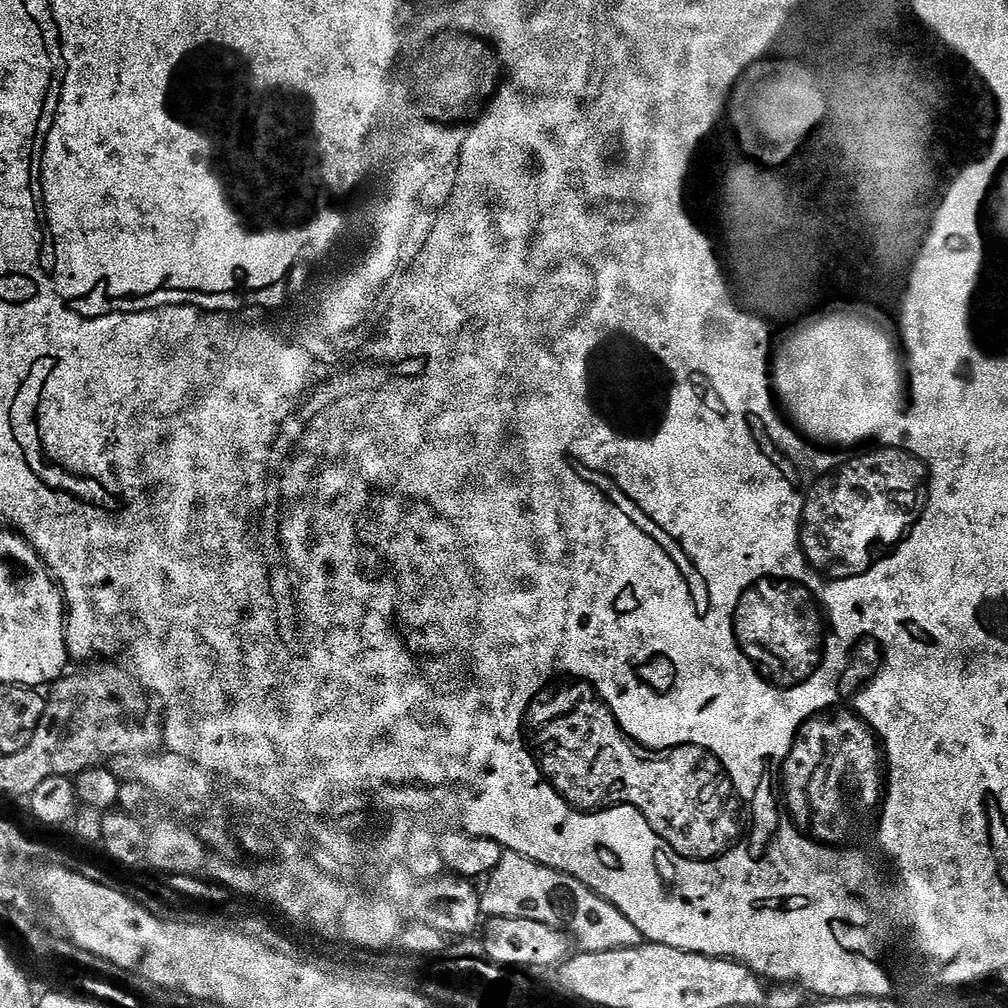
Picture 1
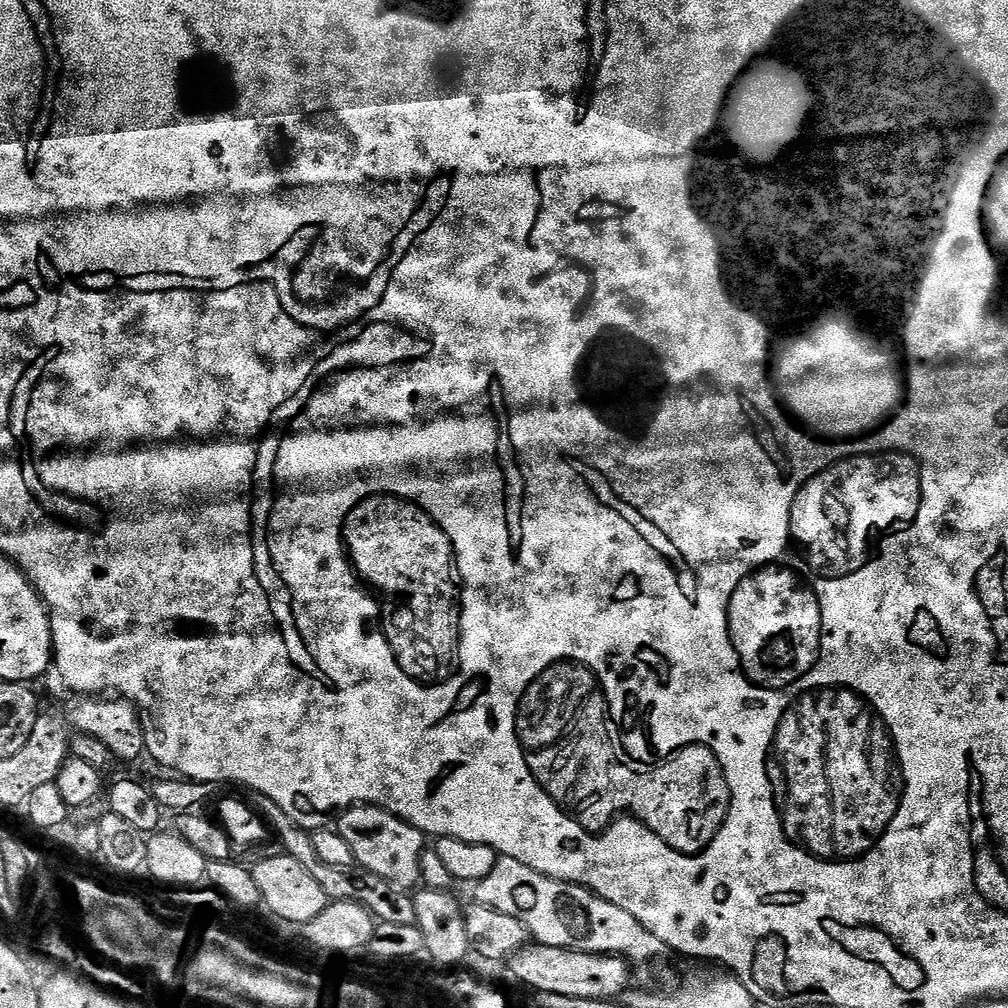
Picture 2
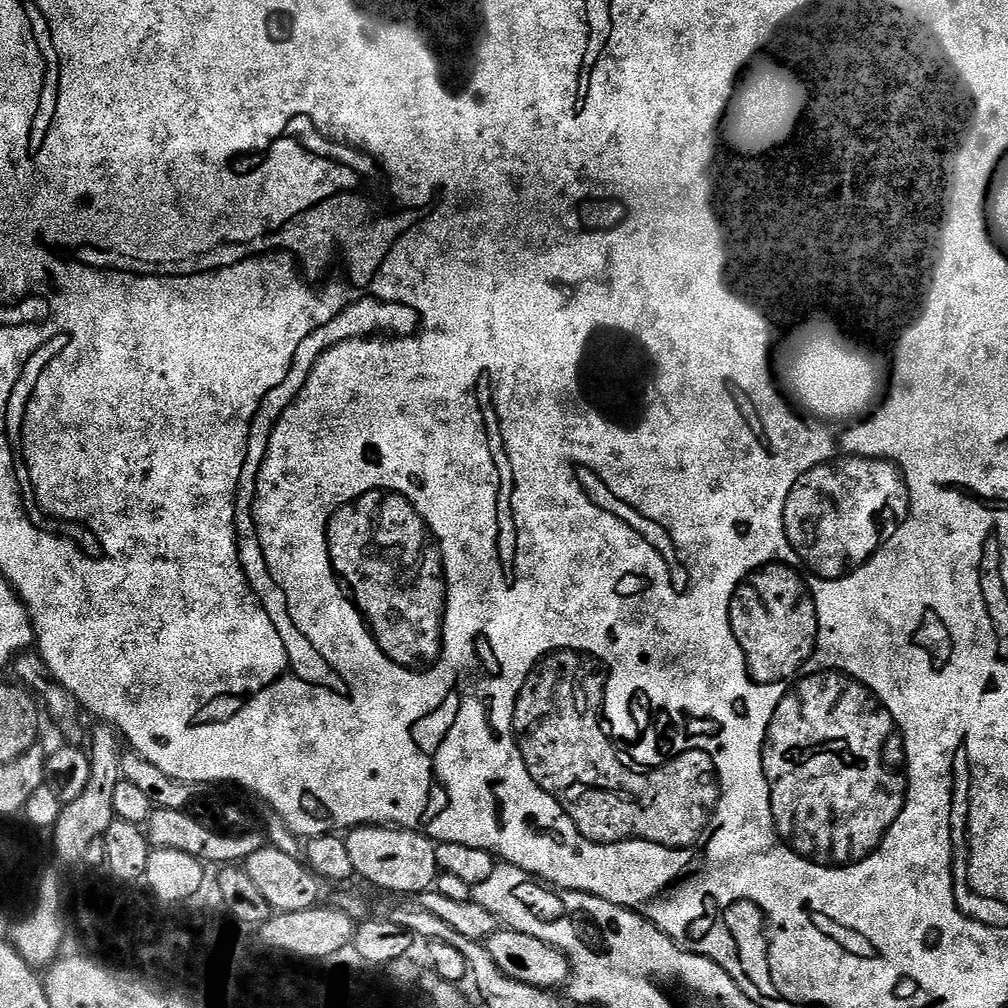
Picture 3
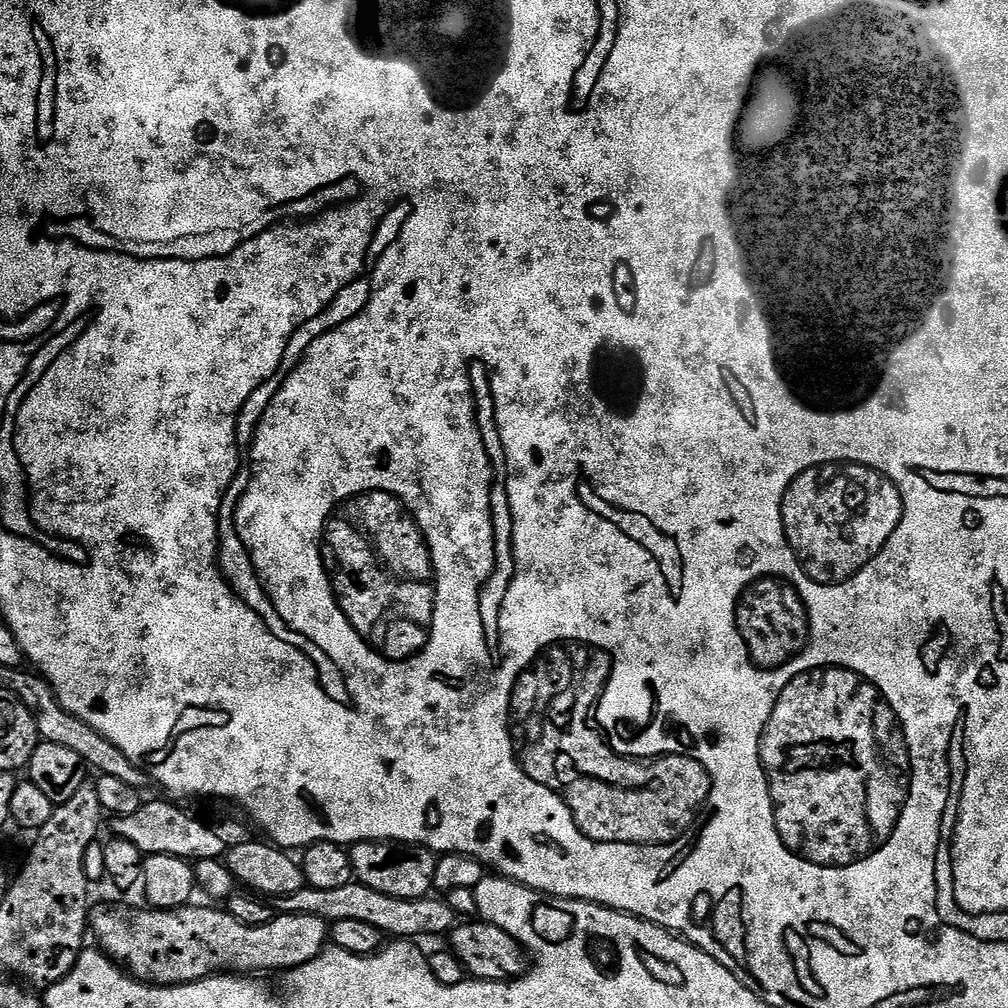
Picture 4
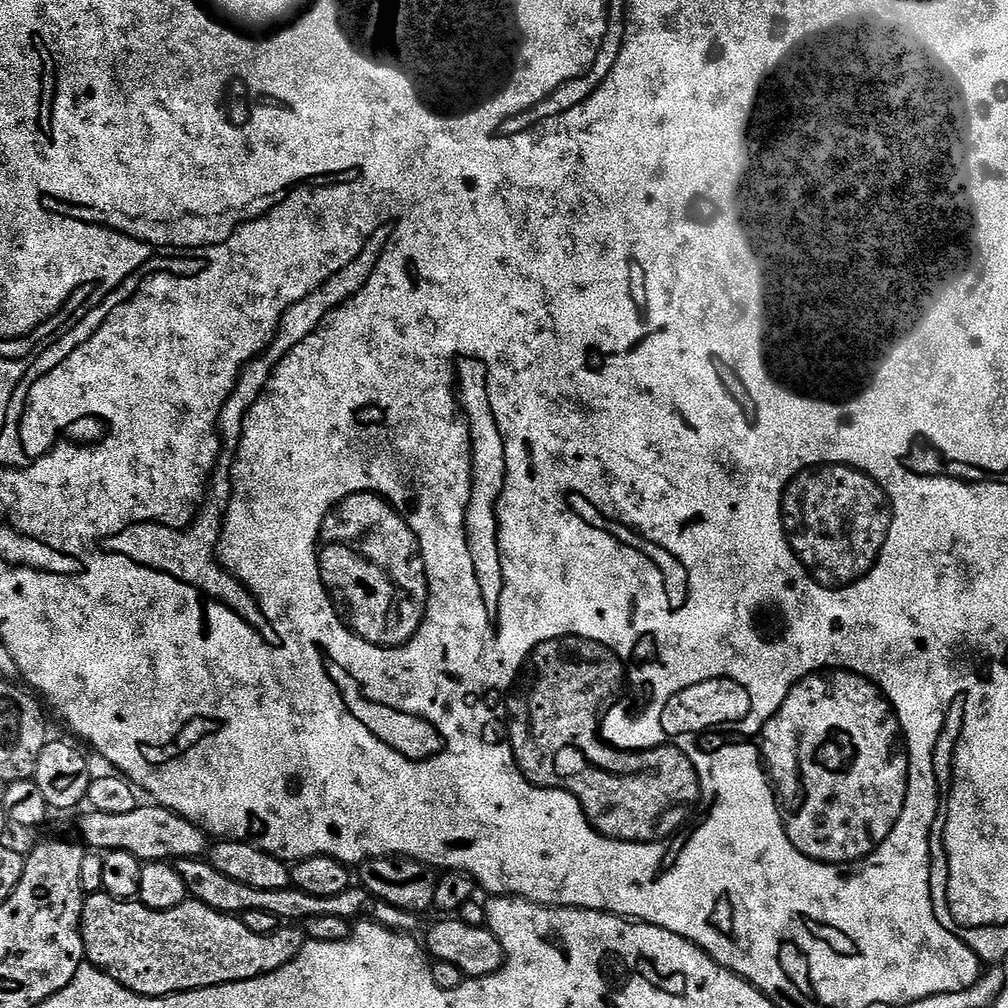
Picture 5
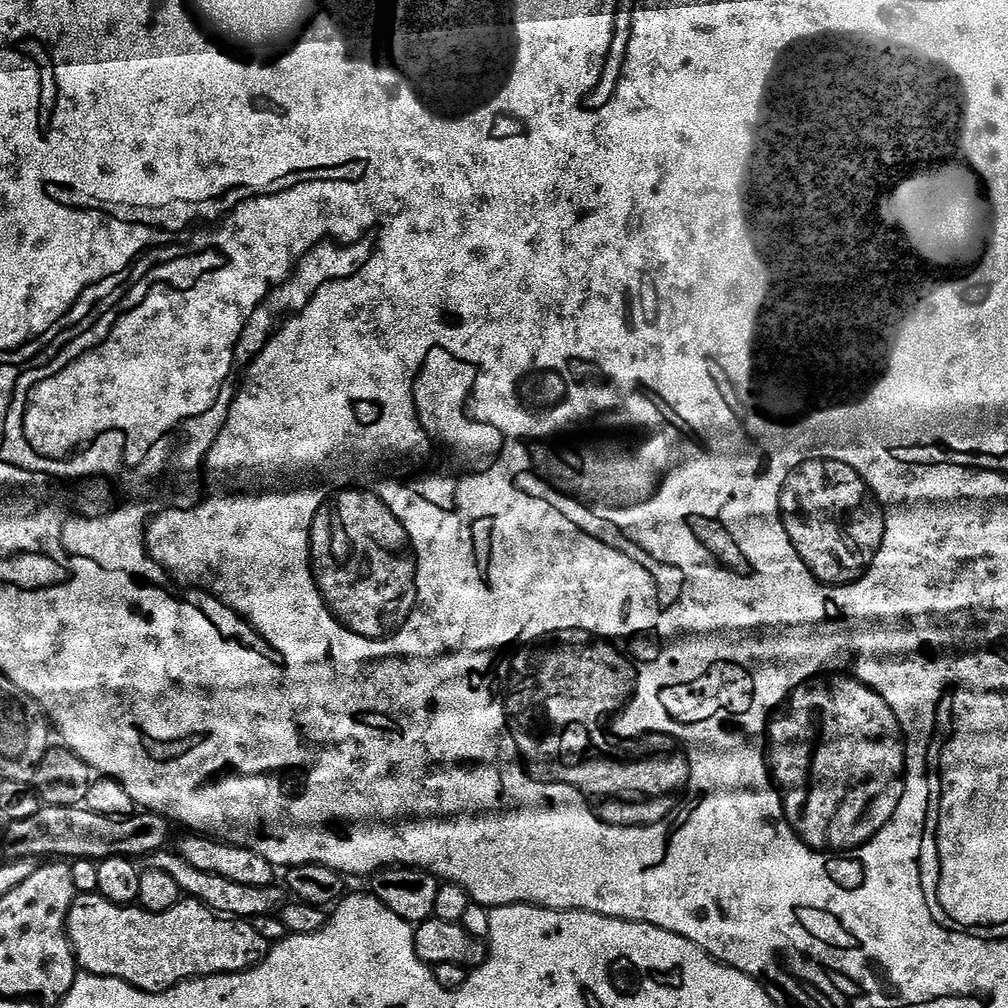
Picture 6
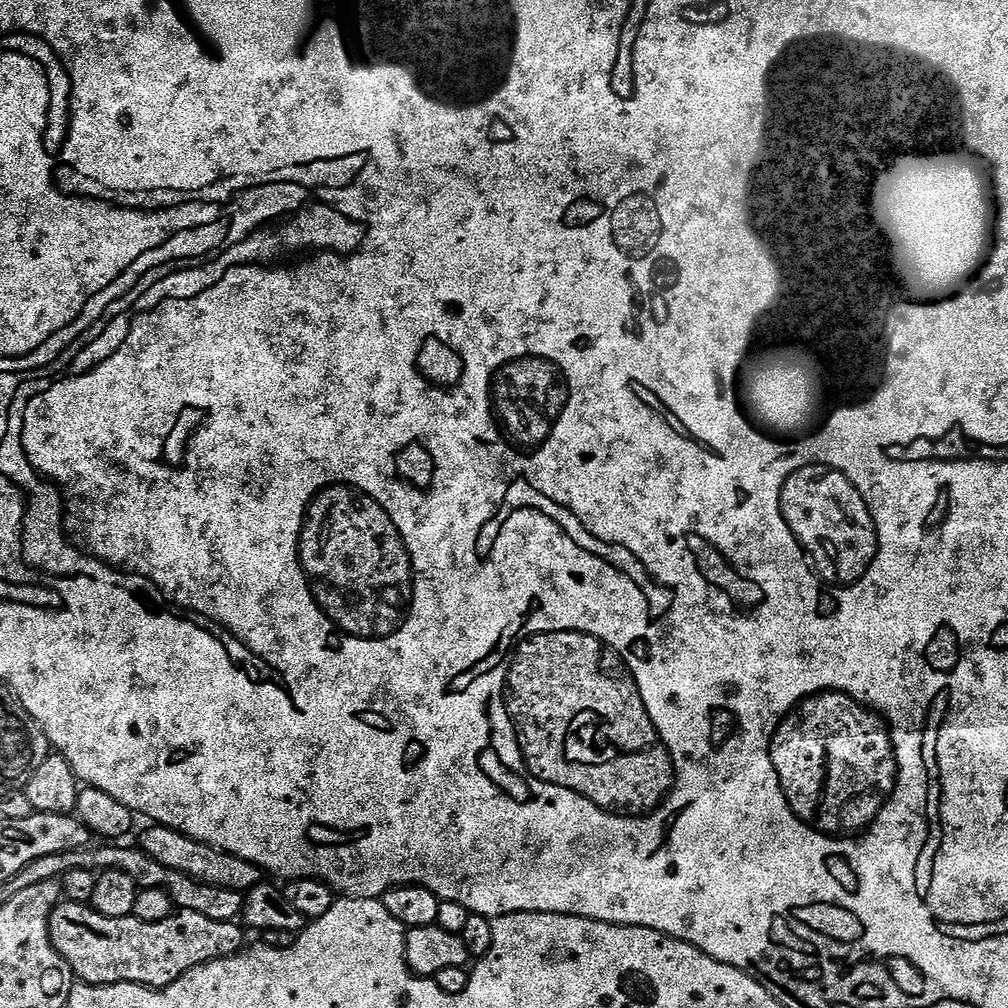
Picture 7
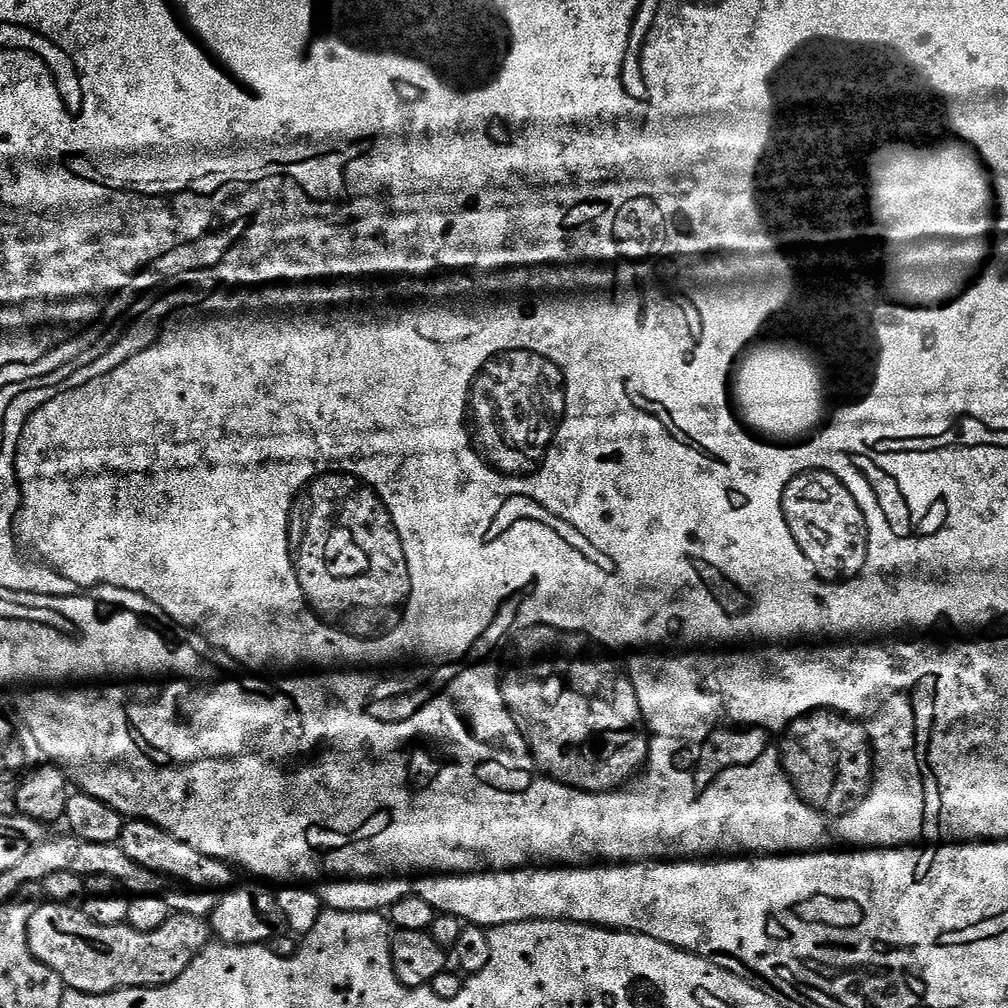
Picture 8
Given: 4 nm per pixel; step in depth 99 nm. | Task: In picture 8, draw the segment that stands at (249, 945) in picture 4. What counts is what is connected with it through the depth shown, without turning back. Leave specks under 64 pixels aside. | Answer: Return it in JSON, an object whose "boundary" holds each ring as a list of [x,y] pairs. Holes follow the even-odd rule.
{"boundary":[[[51,902],[37,906],[28,923],[28,945],[34,958],[57,972],[71,991],[89,992],[95,996],[101,996],[104,992],[117,992],[120,988],[158,988],[161,984],[174,982],[174,978],[178,978],[182,970],[186,970],[186,966],[198,958],[198,954],[208,947],[212,939],[209,921],[198,916],[173,914],[158,930],[139,932],[126,922],[94,922],[86,915],[83,907]]]}

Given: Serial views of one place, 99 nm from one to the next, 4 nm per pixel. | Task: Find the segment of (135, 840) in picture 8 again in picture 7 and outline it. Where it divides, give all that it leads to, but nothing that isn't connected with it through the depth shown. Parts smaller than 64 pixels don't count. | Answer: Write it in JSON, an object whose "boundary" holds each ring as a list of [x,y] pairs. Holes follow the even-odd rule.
{"boundary":[[[153,823],[148,827],[152,828],[146,829],[141,834],[138,840],[139,847],[143,848],[146,854],[150,854],[156,862],[170,866],[172,870],[178,870],[178,874],[186,874],[204,884],[213,884],[219,888],[245,894],[255,884],[261,883],[262,870],[257,864],[246,862],[229,852],[221,852],[219,848],[212,848],[206,842],[198,842],[184,832],[167,828],[165,824]]]}

